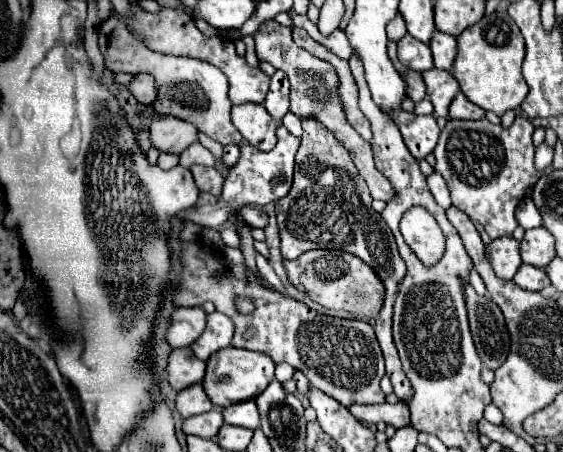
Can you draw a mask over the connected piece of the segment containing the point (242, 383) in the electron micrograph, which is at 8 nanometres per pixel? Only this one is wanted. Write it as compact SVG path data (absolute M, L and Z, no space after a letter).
M229 345L209 357L207 373L203 377L203 389L209 395L209 399L213 401L213 405L217 405L217 407L229 407L231 403L239 403L241 399L253 399L275 379L273 365L275 363L265 353L255 353L255 351L237 349L237 347Z

